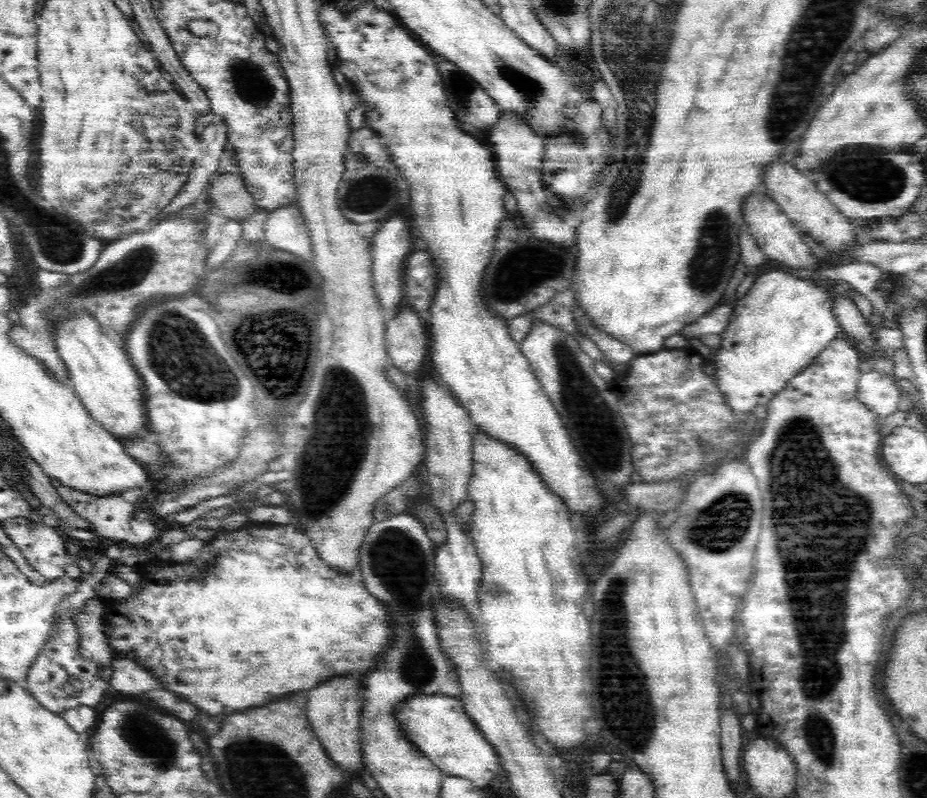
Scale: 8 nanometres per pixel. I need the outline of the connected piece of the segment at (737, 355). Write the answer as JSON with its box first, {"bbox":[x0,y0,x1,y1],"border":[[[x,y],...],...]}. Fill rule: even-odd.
{"bbox":[716,270,842,414],"border":[[[772,270],[754,280],[750,291],[734,304],[734,314],[722,332],[724,342],[716,358],[716,388],[728,403],[732,414],[750,412],[758,404],[766,404],[784,385],[800,370],[805,369],[835,338],[838,338],[842,327],[832,311],[834,291],[841,289],[839,282],[817,281],[817,279],[798,278],[782,270]]]}

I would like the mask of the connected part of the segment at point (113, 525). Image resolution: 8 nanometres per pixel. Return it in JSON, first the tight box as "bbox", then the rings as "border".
{"bbox":[49,477,160,546],"border":[[[49,477],[49,479],[52,487],[56,489],[56,493],[62,497],[62,501],[72,507],[76,515],[92,525],[90,531],[96,538],[108,538],[112,541],[126,540],[126,542],[130,542],[130,544],[134,546],[138,544],[148,545],[152,543],[153,540],[159,538],[160,535],[156,532],[156,528],[151,519],[142,522],[136,520],[136,514],[134,514],[136,506],[130,504],[130,502],[124,498],[124,493],[110,494],[110,496],[95,496],[94,493],[81,492],[80,490],[69,488],[60,483],[58,479],[54,479],[54,477]]]}

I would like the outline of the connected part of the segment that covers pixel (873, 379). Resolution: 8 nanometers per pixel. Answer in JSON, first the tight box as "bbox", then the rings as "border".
{"bbox":[856,371,902,418],"border":[[[870,371],[857,381],[856,399],[870,411],[876,411],[880,418],[893,415],[902,402],[902,390],[896,377],[890,373]]]}

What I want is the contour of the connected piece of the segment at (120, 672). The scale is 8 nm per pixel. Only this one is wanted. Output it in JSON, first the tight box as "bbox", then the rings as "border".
{"bbox":[108,654,162,695],"border":[[[115,654],[111,664],[113,664],[113,673],[108,683],[109,688],[116,692],[141,695],[149,690],[162,688],[161,682],[153,674],[126,655]]]}

